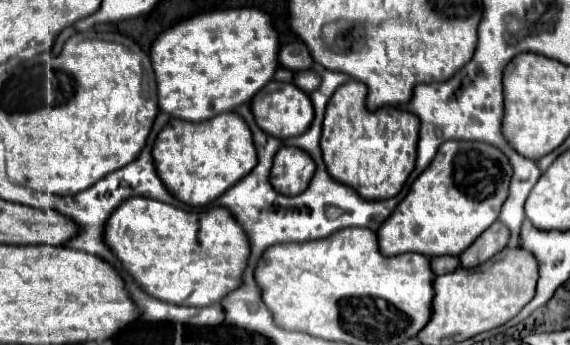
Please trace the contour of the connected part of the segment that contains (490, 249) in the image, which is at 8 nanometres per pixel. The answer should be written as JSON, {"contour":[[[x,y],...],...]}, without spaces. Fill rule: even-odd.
{"contour":[[[494,222],[490,228],[486,228],[474,244],[470,244],[462,254],[460,254],[460,266],[464,268],[474,268],[488,258],[492,258],[496,252],[500,252],[508,242],[508,230],[504,224]]]}

